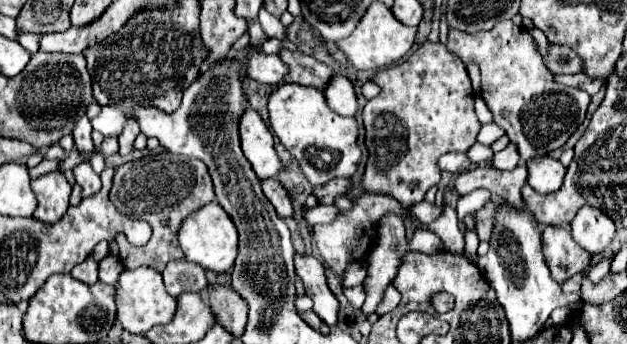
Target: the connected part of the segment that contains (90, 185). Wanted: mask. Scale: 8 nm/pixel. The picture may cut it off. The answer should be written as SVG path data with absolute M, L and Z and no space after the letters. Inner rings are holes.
M89 163L77 165L77 167L73 169L73 173L75 173L77 183L83 187L83 197L89 197L91 193L95 193L95 191L101 189L101 179L99 179L99 175L91 169Z

